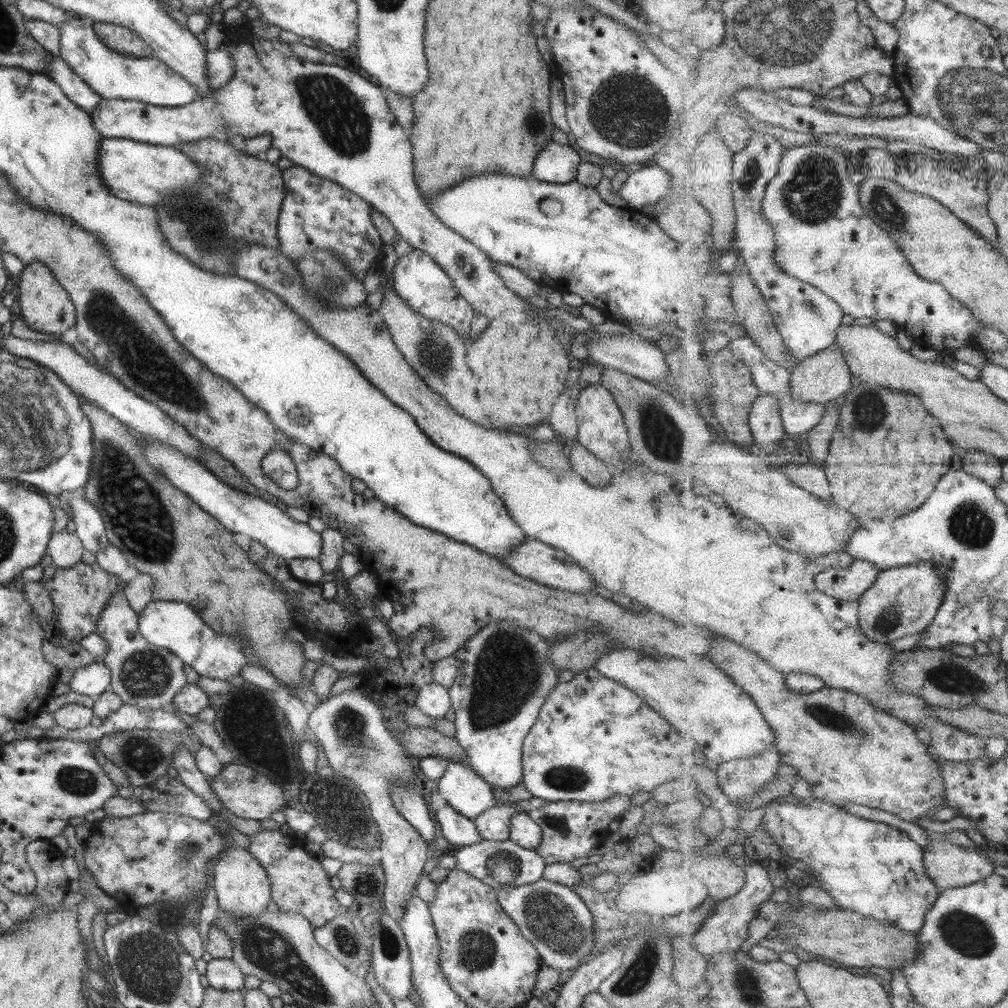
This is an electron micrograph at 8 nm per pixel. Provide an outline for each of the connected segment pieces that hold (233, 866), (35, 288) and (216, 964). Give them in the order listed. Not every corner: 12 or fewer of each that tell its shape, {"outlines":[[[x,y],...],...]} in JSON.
{"outlines":[[[243,848],[214,867],[218,910],[259,916],[270,901],[264,868]],[[41,262],[18,275],[20,318],[60,338],[75,324],[65,289]],[[231,959],[206,962],[209,987],[225,992],[243,990],[244,974]]]}

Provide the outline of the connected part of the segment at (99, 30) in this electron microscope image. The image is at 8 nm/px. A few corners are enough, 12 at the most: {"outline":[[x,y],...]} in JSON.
{"outline":[[93,23],[113,52],[149,58],[152,50],[131,30]]}

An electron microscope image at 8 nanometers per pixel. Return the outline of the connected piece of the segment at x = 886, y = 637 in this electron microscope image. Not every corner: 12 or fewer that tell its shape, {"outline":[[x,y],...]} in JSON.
{"outline":[[923,560],[880,571],[860,596],[873,642],[932,624],[948,584]]}

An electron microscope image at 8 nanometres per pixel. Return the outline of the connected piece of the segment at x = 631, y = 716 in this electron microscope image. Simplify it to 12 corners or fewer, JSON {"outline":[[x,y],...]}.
{"outline":[[589,667],[522,742],[546,802],[601,802],[696,772],[705,754]]}

